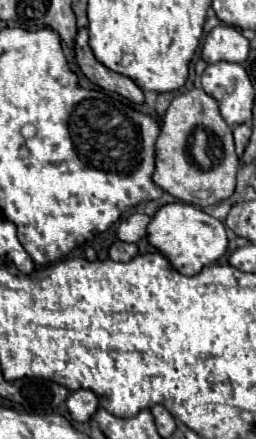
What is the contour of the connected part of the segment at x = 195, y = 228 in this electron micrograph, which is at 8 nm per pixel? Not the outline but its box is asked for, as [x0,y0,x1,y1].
[147,202,227,276]

